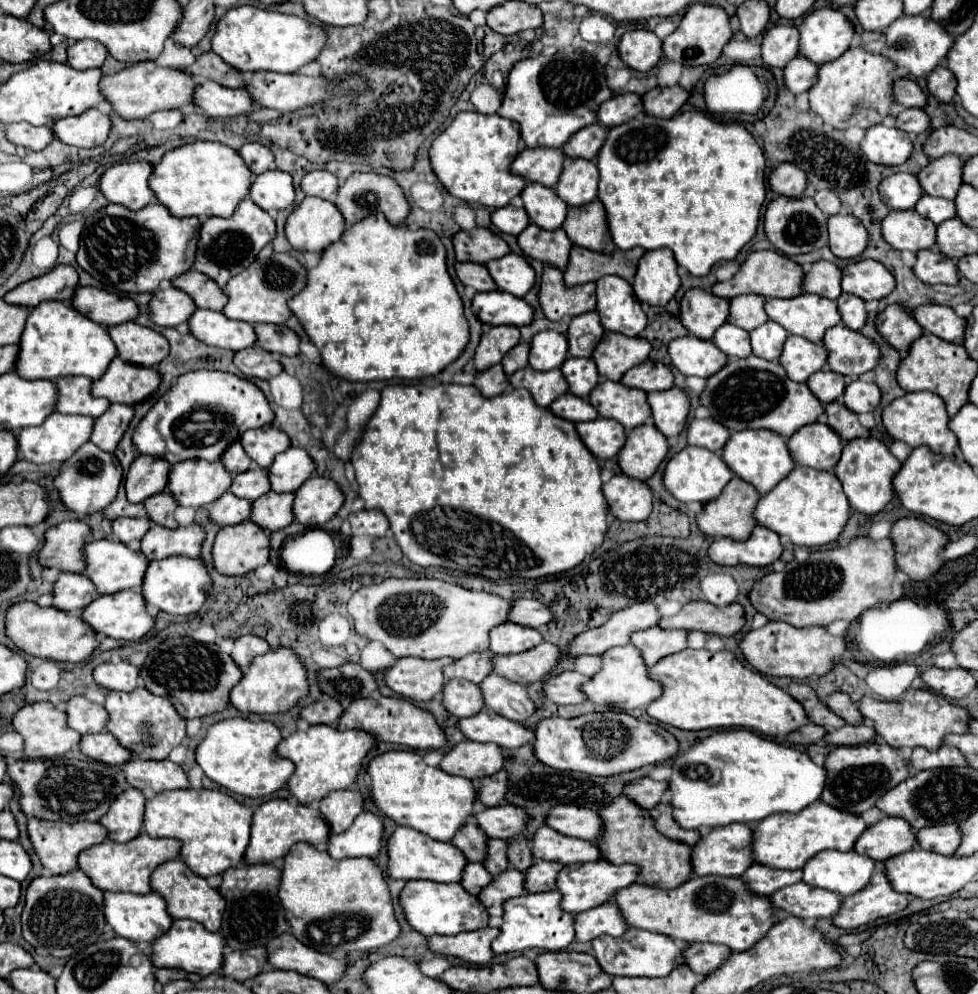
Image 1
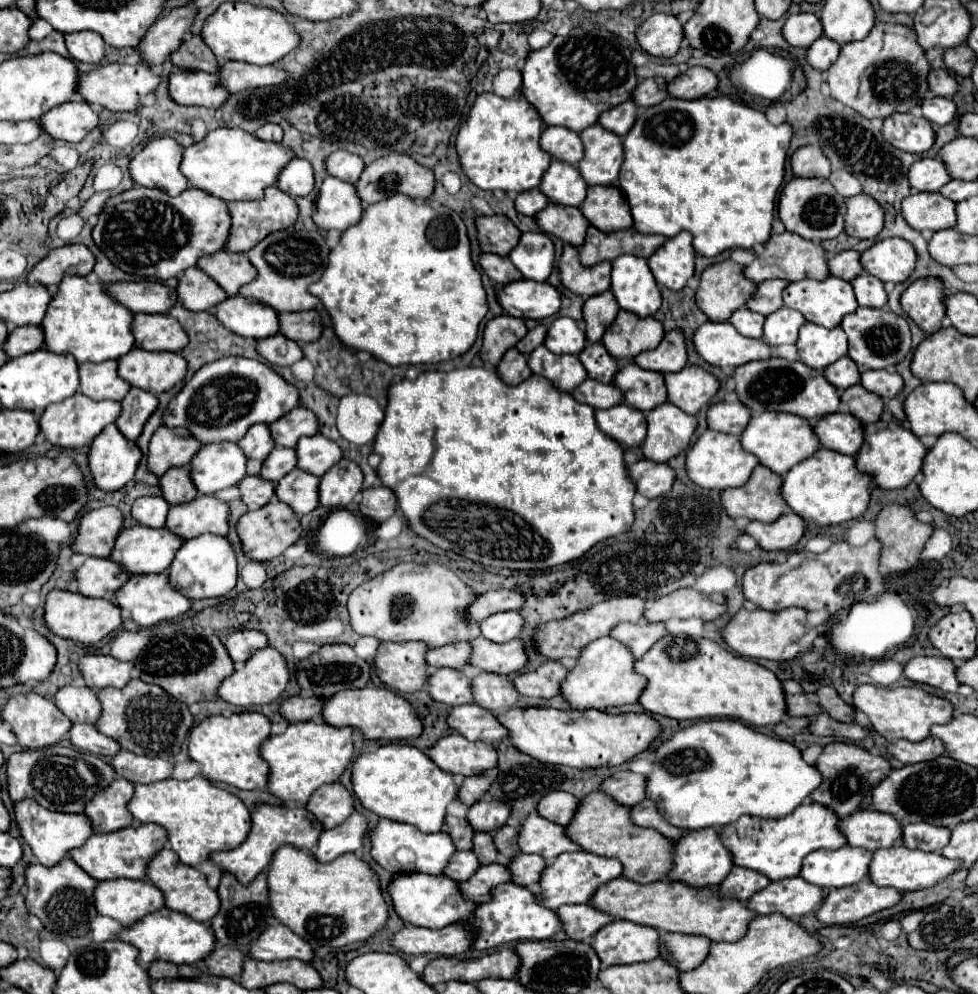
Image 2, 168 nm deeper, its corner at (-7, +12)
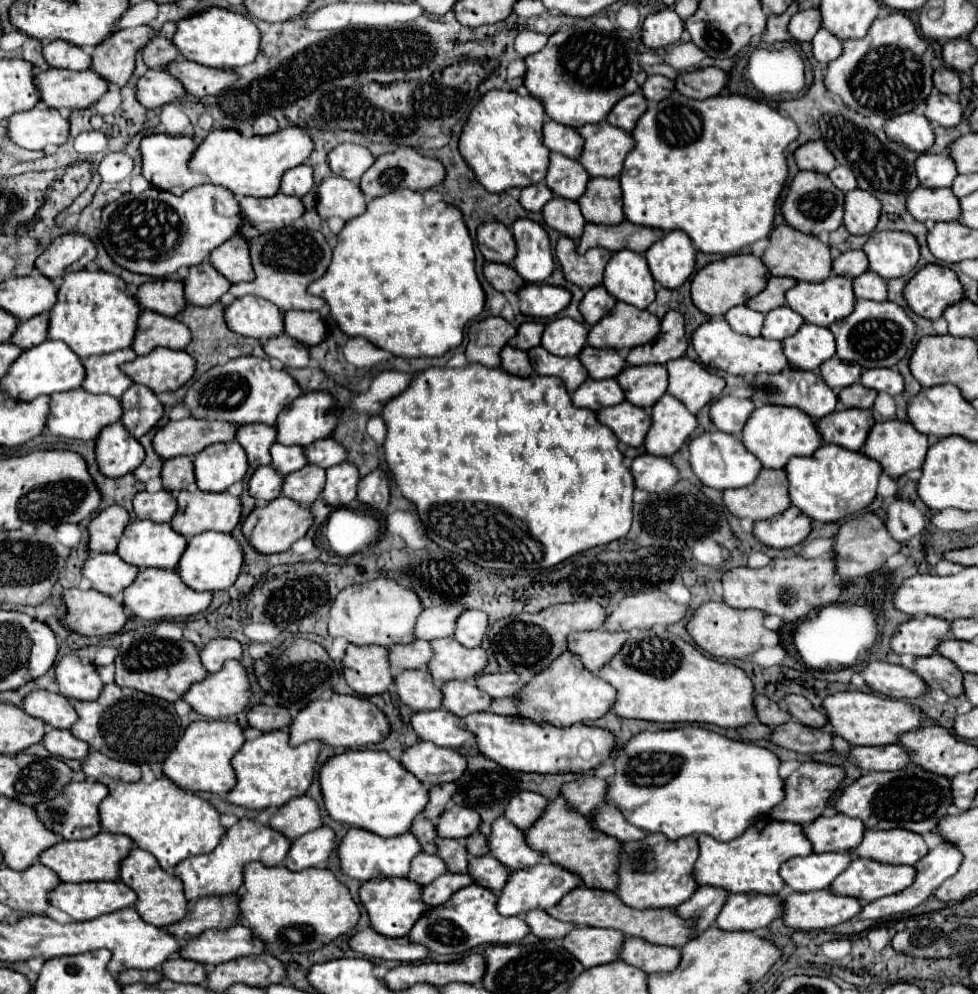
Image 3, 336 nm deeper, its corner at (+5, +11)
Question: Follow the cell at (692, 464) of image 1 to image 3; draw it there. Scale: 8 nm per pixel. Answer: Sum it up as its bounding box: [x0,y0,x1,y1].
[690,430,762,490]

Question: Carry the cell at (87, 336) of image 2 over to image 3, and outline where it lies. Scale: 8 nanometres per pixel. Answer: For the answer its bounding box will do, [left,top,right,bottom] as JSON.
[48,270,142,358]

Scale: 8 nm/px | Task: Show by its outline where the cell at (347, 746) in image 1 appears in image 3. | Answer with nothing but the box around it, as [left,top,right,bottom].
[224,727,322,810]

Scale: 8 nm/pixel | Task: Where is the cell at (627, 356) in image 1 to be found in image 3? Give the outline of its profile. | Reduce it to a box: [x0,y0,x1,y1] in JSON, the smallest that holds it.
[588,302,660,348]

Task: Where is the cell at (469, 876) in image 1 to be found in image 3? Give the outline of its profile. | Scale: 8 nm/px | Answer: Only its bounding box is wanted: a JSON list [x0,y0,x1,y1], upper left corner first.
[408,854,446,884]

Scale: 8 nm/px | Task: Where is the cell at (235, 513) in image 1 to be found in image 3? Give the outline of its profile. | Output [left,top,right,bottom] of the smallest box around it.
[250,466,284,502]

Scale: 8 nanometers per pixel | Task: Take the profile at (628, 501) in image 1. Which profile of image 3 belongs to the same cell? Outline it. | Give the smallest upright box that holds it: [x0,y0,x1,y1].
[630,454,680,494]

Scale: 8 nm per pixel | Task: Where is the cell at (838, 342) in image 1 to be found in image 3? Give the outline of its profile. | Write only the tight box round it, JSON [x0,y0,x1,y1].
[830,300,916,368]

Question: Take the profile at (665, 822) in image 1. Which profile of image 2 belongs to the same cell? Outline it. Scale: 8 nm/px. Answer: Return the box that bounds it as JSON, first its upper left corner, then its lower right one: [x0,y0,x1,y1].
[632,799,688,841]

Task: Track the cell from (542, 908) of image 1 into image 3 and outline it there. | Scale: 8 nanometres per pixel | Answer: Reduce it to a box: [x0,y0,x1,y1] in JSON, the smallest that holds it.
[408,884,528,954]

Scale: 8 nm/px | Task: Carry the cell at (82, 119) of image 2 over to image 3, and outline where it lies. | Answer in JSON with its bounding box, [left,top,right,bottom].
[4,106,68,150]

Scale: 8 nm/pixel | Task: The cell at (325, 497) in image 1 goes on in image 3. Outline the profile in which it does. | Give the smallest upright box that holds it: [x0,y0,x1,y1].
[322,462,360,508]

